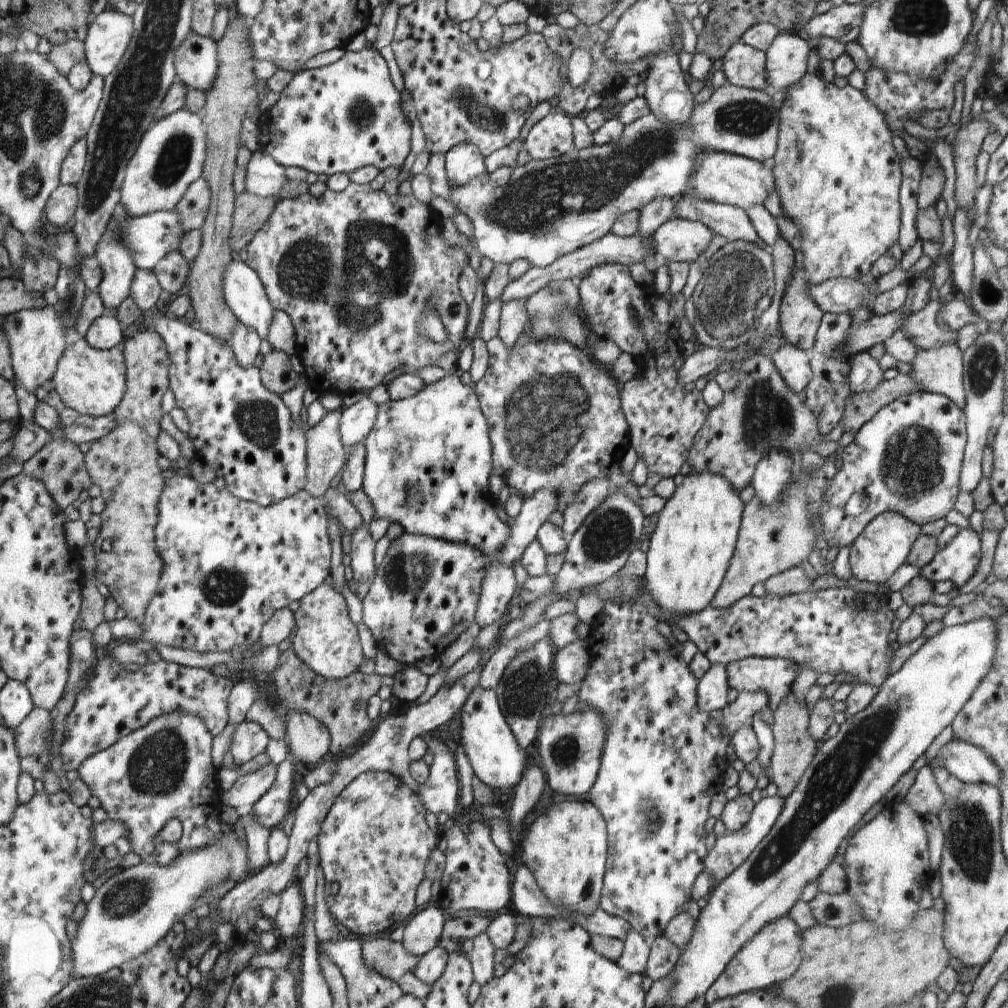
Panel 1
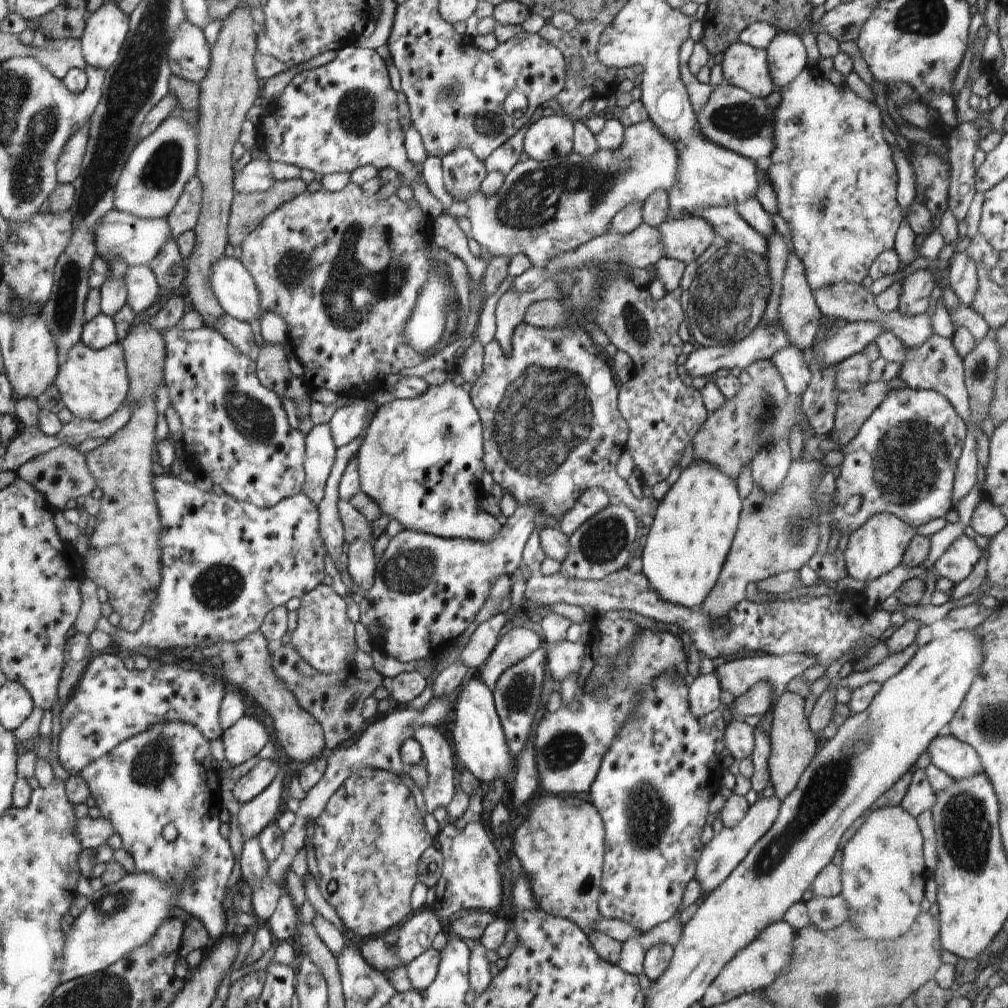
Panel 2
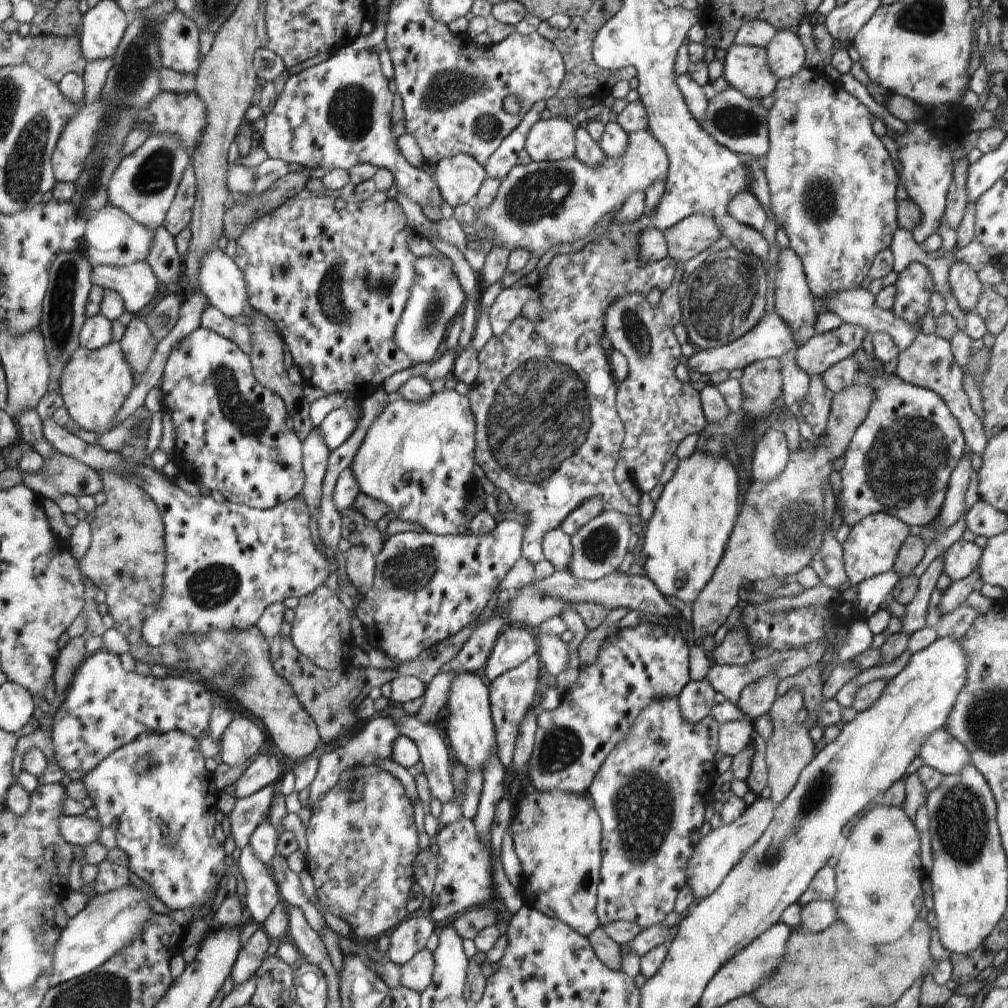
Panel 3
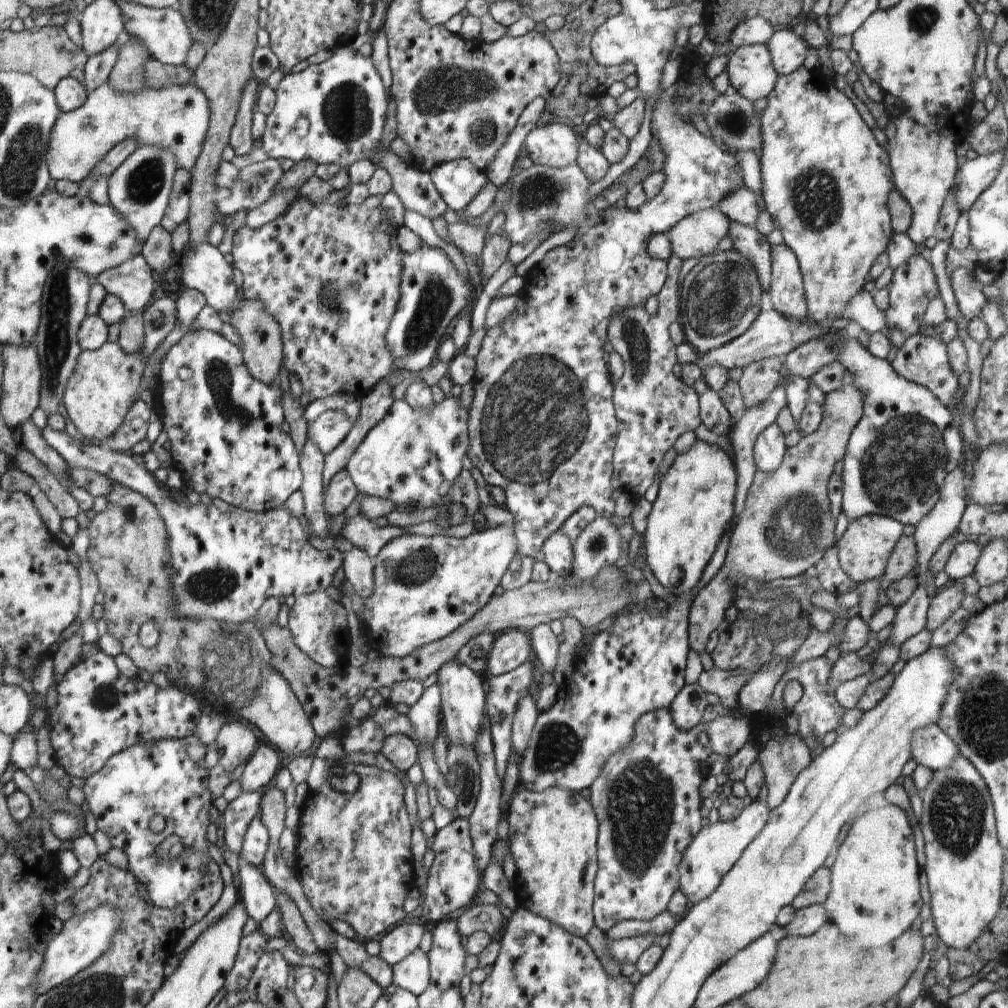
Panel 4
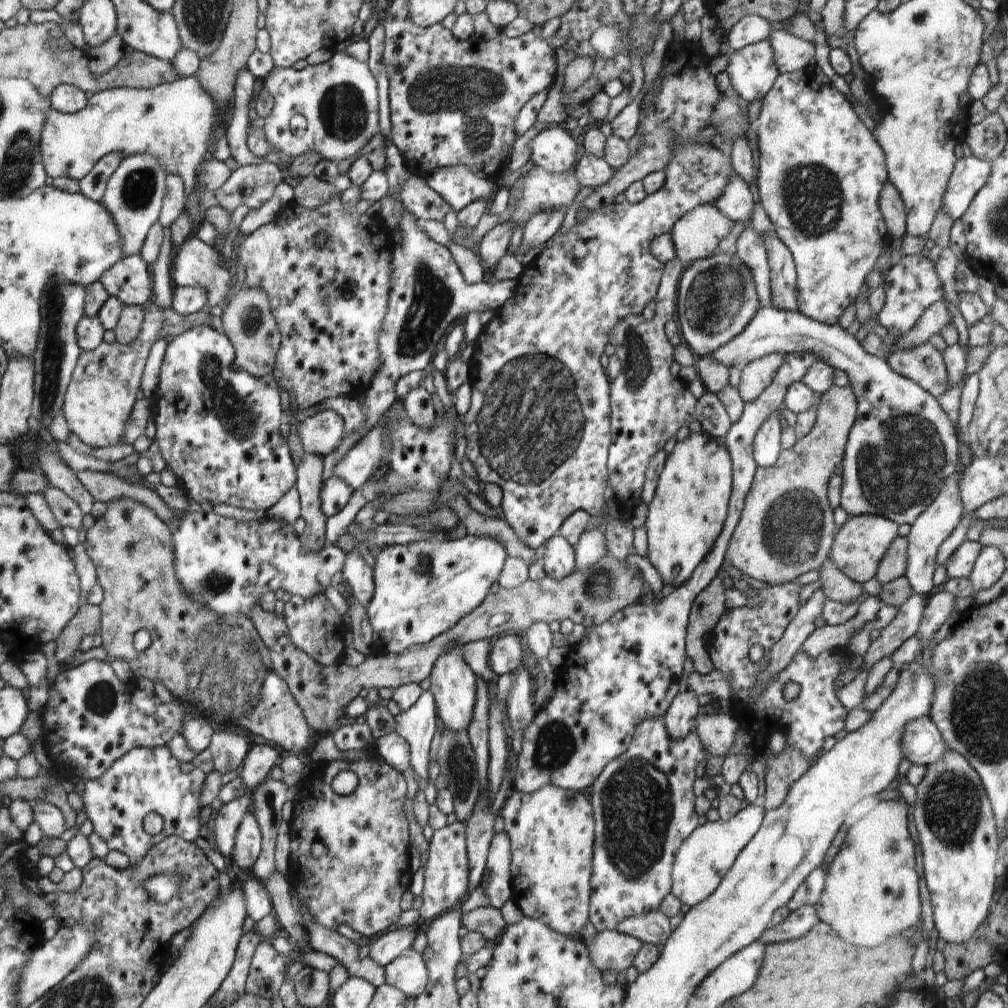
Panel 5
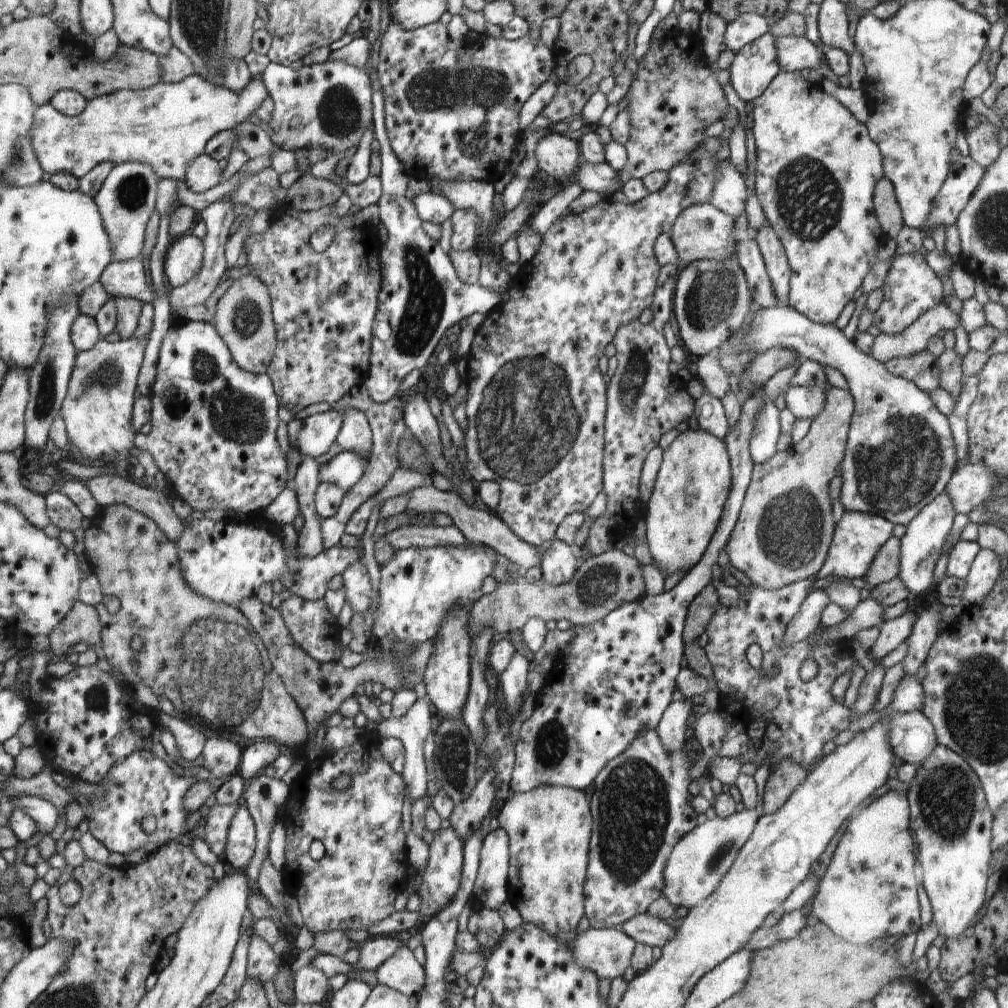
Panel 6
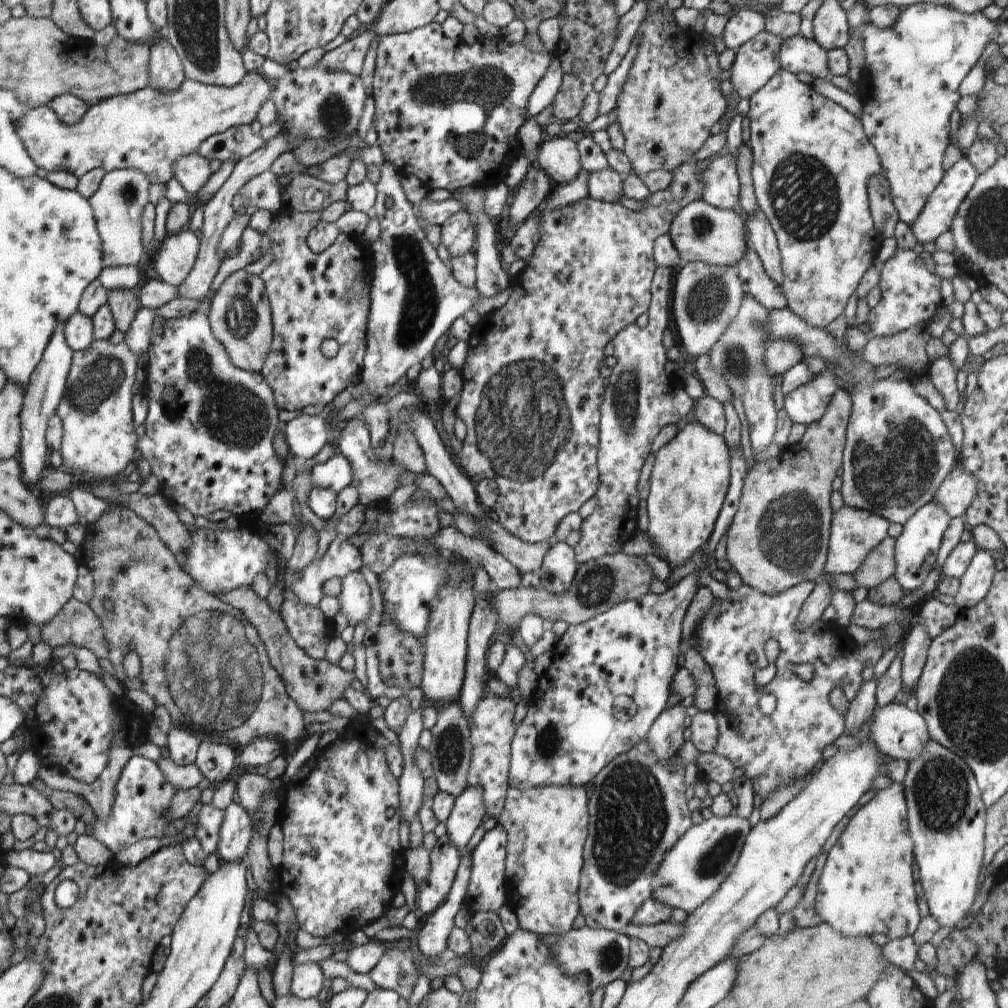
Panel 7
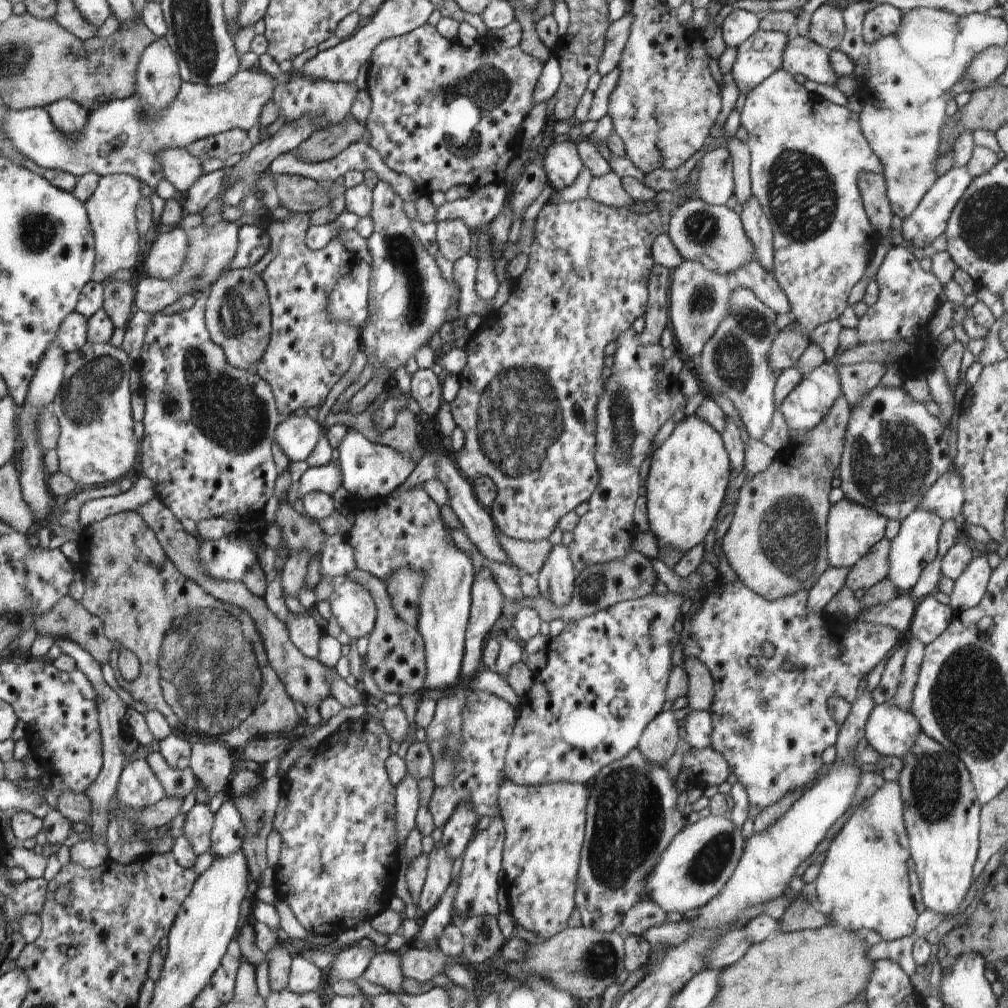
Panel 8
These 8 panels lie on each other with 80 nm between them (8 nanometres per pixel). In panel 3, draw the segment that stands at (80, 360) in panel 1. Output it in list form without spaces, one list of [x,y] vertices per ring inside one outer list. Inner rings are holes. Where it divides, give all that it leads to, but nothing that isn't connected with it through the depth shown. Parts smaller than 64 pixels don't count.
[[[110,341],[99,349],[79,347],[75,350],[60,379],[60,394],[65,409],[79,428],[102,436],[113,428],[119,410],[137,384],[136,374],[123,353],[120,342]]]

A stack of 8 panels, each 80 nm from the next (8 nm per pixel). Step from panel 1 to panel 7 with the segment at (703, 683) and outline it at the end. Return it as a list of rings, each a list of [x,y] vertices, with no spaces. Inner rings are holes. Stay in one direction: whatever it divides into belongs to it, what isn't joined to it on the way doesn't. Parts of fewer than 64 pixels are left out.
[[[677,704],[666,708],[652,723],[647,734],[647,741],[652,754],[658,759],[676,759],[678,750],[686,739],[686,728],[683,725],[686,708]]]

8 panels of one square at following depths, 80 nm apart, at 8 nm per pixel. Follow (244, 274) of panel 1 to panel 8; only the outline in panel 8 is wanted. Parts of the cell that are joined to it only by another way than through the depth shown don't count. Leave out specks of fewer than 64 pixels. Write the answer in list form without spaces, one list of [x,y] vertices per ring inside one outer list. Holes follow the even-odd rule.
[[[179,226],[162,229],[144,258],[144,270],[148,277],[168,280],[180,273],[190,250],[186,230]]]

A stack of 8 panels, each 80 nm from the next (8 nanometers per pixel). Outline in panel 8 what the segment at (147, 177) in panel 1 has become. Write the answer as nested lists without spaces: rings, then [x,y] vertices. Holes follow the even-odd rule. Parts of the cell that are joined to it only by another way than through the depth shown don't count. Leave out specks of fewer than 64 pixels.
[[[127,174],[104,175],[99,178],[97,187],[85,206],[90,216],[94,232],[96,262],[92,281],[103,283],[115,276],[118,271],[128,271],[136,264],[140,246],[137,231],[136,205],[140,195],[140,181]]]

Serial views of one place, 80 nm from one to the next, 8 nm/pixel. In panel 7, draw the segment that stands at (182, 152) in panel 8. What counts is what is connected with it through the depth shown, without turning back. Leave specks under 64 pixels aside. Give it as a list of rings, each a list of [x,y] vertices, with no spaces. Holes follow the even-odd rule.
[[[190,153],[175,160],[174,177],[181,182],[185,191],[192,196],[204,186],[210,178],[209,160],[198,153]]]

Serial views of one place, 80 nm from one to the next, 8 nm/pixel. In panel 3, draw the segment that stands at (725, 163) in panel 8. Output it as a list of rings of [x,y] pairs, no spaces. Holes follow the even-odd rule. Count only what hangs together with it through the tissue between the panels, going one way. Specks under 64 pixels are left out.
[[[743,190],[735,194],[729,200],[727,213],[735,221],[752,227],[758,232],[761,232],[767,219],[767,212],[760,206],[751,190]]]

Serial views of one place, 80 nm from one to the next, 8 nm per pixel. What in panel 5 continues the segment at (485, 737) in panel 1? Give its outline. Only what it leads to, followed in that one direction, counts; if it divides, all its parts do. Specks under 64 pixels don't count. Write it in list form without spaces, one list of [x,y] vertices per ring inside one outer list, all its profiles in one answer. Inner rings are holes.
[[[454,646],[452,650],[444,652],[438,658],[438,662],[432,668],[428,678],[430,678],[430,690],[432,690],[436,700],[438,716],[442,719],[446,730],[450,730],[450,732],[466,730],[468,732],[468,726],[470,726],[470,720],[472,720],[472,710],[474,710],[474,704],[476,704],[478,686],[476,686],[477,677],[462,658],[461,648]]]

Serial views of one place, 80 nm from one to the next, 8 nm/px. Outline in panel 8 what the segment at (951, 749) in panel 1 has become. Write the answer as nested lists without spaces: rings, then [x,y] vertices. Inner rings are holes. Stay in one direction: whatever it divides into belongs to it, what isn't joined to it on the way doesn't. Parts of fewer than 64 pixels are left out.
[[[894,703],[876,705],[865,724],[865,738],[867,742],[882,756],[902,758],[912,746],[916,735],[922,731],[917,718],[910,711],[900,710]]]

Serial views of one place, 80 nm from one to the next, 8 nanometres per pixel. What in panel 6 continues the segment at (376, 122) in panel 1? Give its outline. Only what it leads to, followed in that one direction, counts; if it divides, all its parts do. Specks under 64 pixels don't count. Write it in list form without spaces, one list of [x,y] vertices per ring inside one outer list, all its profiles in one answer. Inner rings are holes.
[[[328,60],[323,64],[302,66],[296,72],[293,68],[270,63],[260,78],[273,101],[268,136],[275,147],[293,153],[311,148],[343,153],[358,146],[362,135],[372,125],[374,92],[365,69],[348,62]],[[294,116],[300,118],[297,128],[290,125]],[[432,191],[416,195],[409,194],[409,197],[421,221],[442,225],[455,212],[452,203],[443,195],[434,194]]]

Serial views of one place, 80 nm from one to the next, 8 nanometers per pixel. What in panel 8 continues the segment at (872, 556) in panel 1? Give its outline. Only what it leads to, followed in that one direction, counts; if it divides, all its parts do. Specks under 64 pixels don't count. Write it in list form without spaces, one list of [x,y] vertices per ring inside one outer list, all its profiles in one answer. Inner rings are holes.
[[[846,497],[830,507],[827,516],[827,559],[830,567],[850,570],[882,537],[887,518],[874,509],[849,501]]]

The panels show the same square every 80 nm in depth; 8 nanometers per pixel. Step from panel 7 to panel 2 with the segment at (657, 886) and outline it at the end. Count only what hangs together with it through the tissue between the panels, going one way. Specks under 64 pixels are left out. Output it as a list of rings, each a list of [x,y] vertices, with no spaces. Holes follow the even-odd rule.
[[[760,795],[759,799],[750,805],[742,820],[733,827],[724,826],[718,834],[707,844],[703,845],[702,852],[695,866],[695,879],[700,883],[702,896],[716,890],[728,875],[744,860],[748,851],[770,830],[779,813],[781,802],[775,797],[765,798]]]

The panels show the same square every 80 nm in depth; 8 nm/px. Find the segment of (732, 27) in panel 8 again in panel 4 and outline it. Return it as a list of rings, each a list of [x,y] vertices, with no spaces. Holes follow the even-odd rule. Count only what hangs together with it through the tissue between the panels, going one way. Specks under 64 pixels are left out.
[[[754,15],[745,18],[731,32],[729,39],[736,49],[746,45],[766,45],[775,29],[767,20]]]

